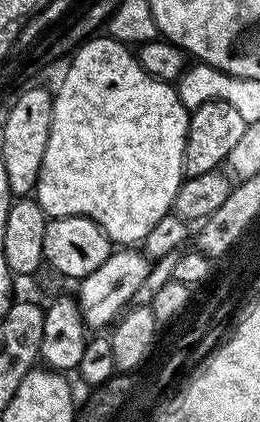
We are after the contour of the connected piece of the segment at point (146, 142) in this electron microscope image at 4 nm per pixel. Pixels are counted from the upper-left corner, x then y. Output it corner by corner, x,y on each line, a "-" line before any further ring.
96,34
85,40
71,55
73,61
70,70
67,71
66,82
62,82
62,88
58,89
52,97
50,138
46,142
46,154
42,158
42,170
38,174
34,198
39,202
44,215
49,218
85,216
93,220
105,232
113,245
139,245
146,238
146,234
150,234
150,230
154,230
154,225
157,222
162,222
162,218
172,212
172,203
176,201
180,185
186,179
184,175
184,147
188,137
190,112
184,108
179,100
177,89
169,81
154,78
150,74
146,74
146,70
142,70
139,59
127,43
113,40
107,34

